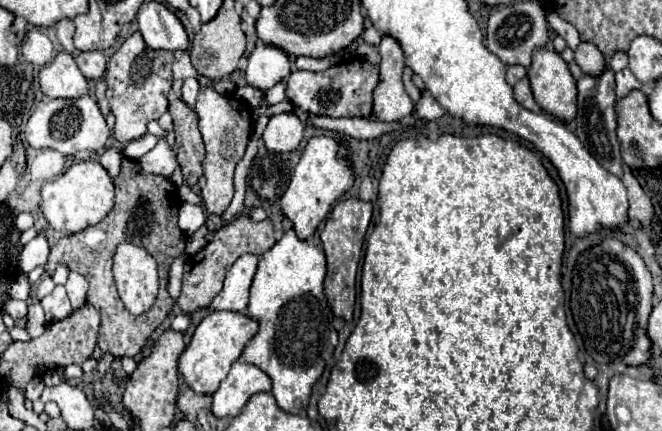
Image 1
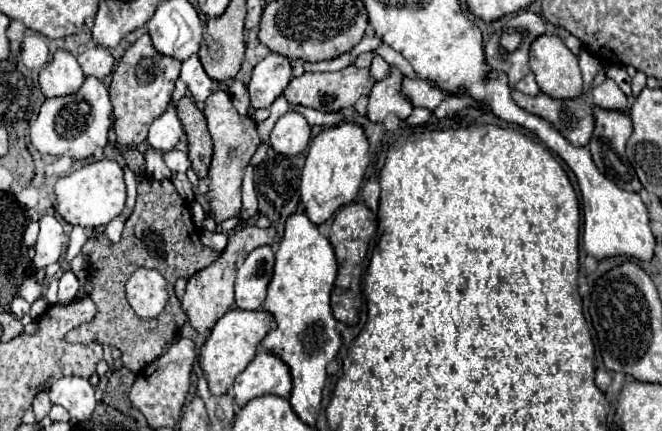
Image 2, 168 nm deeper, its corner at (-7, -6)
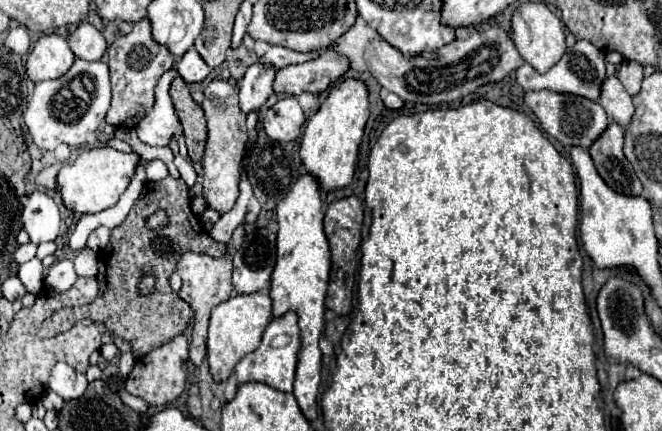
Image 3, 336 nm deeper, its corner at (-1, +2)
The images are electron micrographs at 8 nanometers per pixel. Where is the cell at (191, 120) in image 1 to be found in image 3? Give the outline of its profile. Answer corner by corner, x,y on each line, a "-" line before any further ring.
183,78
173,80
171,98
173,98
173,104
175,104
175,112
181,120
183,132
185,132
189,158
191,158
191,162
201,162
205,142
207,142
207,124
205,124
203,108
191,98
189,88
183,82

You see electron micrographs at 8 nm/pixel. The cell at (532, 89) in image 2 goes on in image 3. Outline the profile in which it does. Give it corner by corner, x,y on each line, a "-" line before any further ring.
579,40
573,46
573,52
567,52
561,62
557,62
557,66
553,66
547,74
537,74
529,64
523,64
517,70
517,84
523,90
553,90
553,92
561,92
561,94
575,94
575,96
583,96
589,100
597,100
599,98
599,88
601,82
605,80
605,56
599,48
595,48
589,40

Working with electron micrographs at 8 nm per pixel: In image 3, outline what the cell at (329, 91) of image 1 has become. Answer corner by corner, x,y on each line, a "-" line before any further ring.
329,48
319,56
319,60
281,68
275,76
273,88
275,92
285,92
291,96
299,96
303,92
321,94
333,82
337,82
349,68
351,68
349,58

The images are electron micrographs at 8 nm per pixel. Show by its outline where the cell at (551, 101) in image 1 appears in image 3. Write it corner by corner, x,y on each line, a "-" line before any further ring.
527,2
527,4
523,4
513,14
511,28
513,28
513,42
515,42
521,58
527,64
531,64
539,74
545,74
567,52
563,22
543,2

